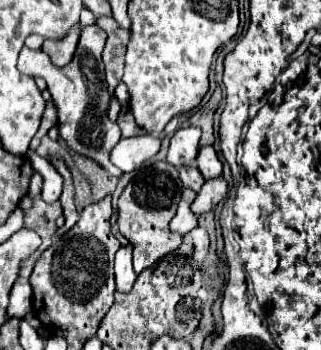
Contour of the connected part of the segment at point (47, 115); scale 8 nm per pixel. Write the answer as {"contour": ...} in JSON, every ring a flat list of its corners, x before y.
{"contour":[[49,100,46,105,46,109,42,115,40,130,36,132,36,136,32,138,32,144,30,144,30,148,32,150,36,150,38,148,38,144,40,144,40,140,42,140,42,136,57,123,57,111,53,104,52,100]]}

